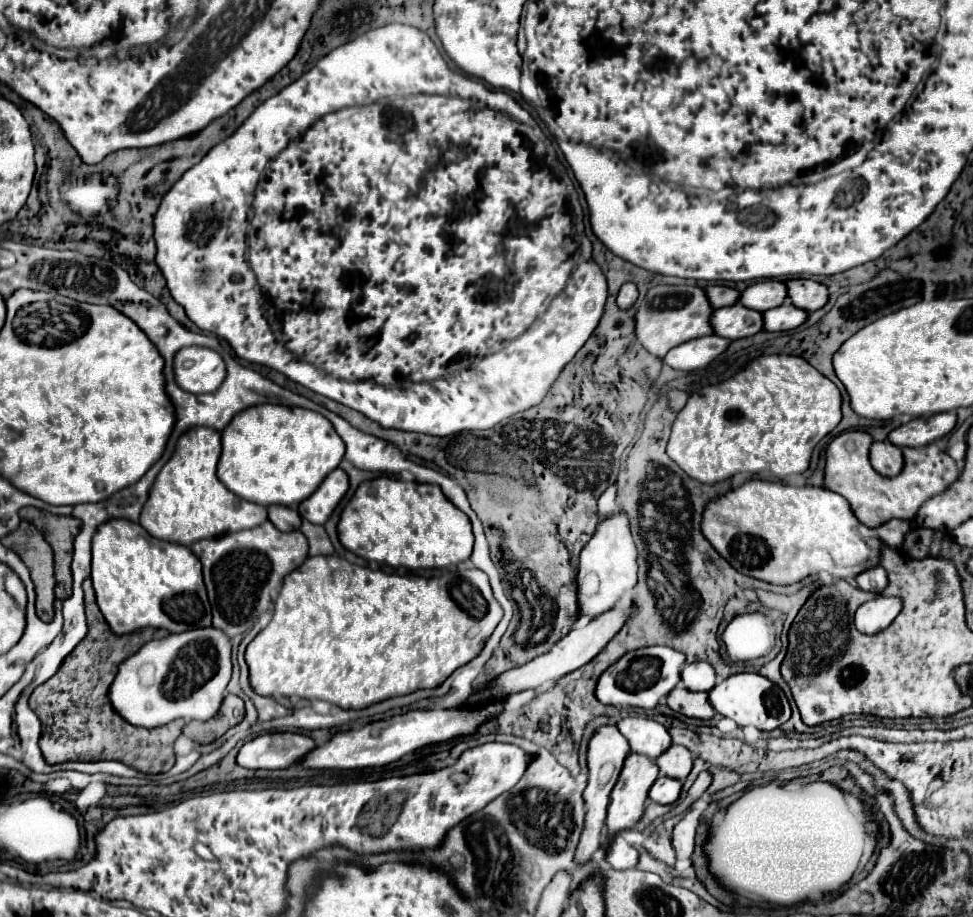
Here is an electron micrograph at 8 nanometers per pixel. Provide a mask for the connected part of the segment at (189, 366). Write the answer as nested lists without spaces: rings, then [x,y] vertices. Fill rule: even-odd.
[[[183,347],[173,359],[175,381],[189,393],[211,393],[219,389],[225,375],[225,363],[221,355],[209,347]]]

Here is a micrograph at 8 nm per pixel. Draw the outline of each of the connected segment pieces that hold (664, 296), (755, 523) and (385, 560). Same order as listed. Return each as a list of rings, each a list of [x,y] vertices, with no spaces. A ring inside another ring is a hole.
[[[657,285],[651,287],[635,313],[635,335],[645,351],[663,359],[669,349],[689,339],[711,335],[711,305],[701,287],[691,285]]]
[[[751,479],[711,499],[711,503],[705,505],[701,523],[703,537],[733,569],[775,585],[797,583],[819,571],[827,571],[835,579],[851,581],[859,571],[879,563],[879,555],[875,555],[875,563],[871,563],[869,557],[871,553],[879,553],[881,543],[899,549],[909,529],[909,521],[891,519],[871,531],[851,515],[849,503],[833,491],[761,479]]]
[[[397,477],[363,481],[341,511],[337,537],[347,551],[367,561],[405,569],[441,569],[457,565],[471,557],[473,547],[471,521],[437,485],[401,481]]]

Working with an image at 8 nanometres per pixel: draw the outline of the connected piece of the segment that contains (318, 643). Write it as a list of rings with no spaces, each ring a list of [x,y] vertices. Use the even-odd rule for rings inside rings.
[[[319,555],[319,557],[309,557],[307,563],[303,563],[303,567],[291,571],[291,575],[287,575],[283,579],[283,587],[279,591],[279,597],[275,601],[275,609],[273,609],[273,619],[271,623],[257,633],[257,637],[247,645],[245,651],[245,661],[249,665],[249,679],[253,689],[259,695],[273,695],[273,693],[281,693],[281,695],[299,695],[299,697],[309,697],[309,699],[325,699],[333,705],[339,705],[343,709],[363,709],[371,703],[395,697],[395,695],[407,695],[413,693],[417,689],[431,689],[441,685],[455,669],[463,667],[465,663],[469,663],[473,657],[479,655],[483,641],[489,639],[489,635],[493,633],[495,625],[501,621],[503,611],[499,607],[499,603],[493,599],[491,595],[491,587],[487,581],[487,575],[483,575],[483,571],[479,569],[465,569],[465,571],[455,571],[455,573],[443,573],[441,577],[419,577],[415,573],[409,575],[389,575],[383,571],[373,571],[369,567],[359,567],[353,565],[337,555]]]

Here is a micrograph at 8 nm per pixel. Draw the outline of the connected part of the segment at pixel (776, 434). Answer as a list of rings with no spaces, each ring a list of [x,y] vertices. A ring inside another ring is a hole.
[[[761,355],[749,361],[739,373],[723,383],[703,387],[689,395],[687,405],[677,413],[667,441],[667,455],[693,479],[717,483],[737,473],[769,471],[777,479],[803,473],[809,467],[813,447],[841,421],[841,393],[803,357]]]

